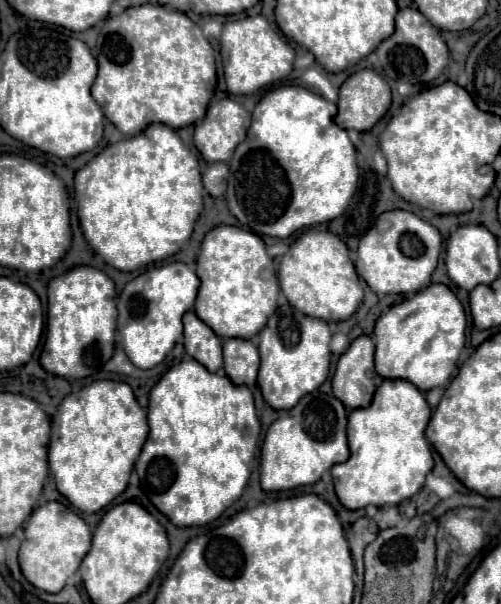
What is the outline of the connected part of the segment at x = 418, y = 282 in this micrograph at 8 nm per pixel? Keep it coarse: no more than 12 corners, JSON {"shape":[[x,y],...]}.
{"shape":[[383,212],[357,274],[375,294],[419,292],[441,252],[435,226]]}

